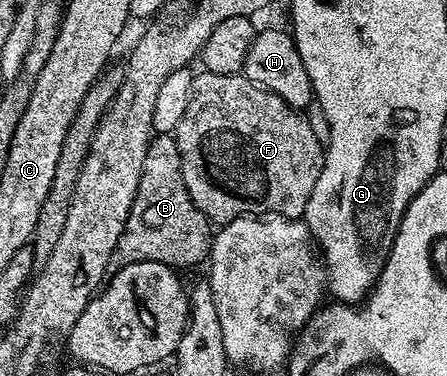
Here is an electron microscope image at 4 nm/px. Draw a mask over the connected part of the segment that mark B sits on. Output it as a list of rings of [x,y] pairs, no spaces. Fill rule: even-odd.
[[[156,136],[148,146],[146,160],[142,168],[142,176],[138,184],[136,199],[132,205],[130,216],[124,225],[120,242],[116,246],[116,254],[124,262],[157,262],[173,268],[180,266],[196,266],[200,261],[209,257],[214,241],[213,231],[210,229],[210,219],[192,203],[190,192],[182,176],[182,164],[175,137]]]

